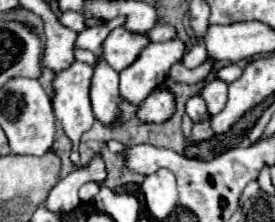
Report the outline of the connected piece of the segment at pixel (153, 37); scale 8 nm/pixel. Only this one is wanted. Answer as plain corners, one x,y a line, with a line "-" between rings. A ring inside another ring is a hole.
157,24
148,31
149,40
152,42
165,42
173,40
176,37
176,30
170,24

